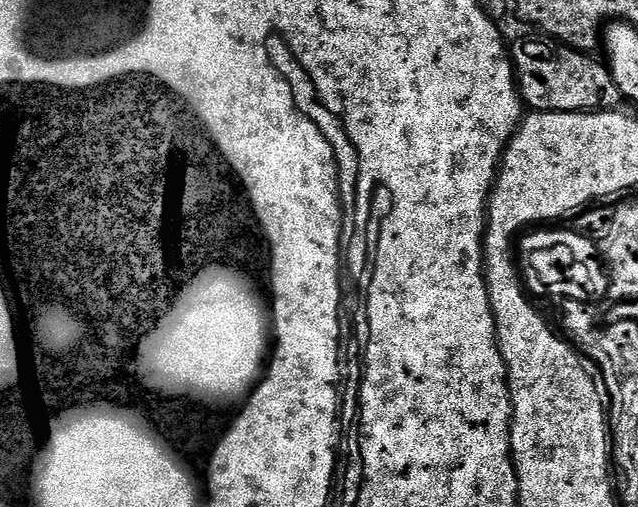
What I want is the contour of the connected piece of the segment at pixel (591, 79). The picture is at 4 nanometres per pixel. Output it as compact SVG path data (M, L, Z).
M525 39L514 47L512 44L511 47L517 90L522 104L530 112L616 111L622 106L619 85L615 85L608 66L600 58L592 59L592 54L578 51L568 45L544 42Z

